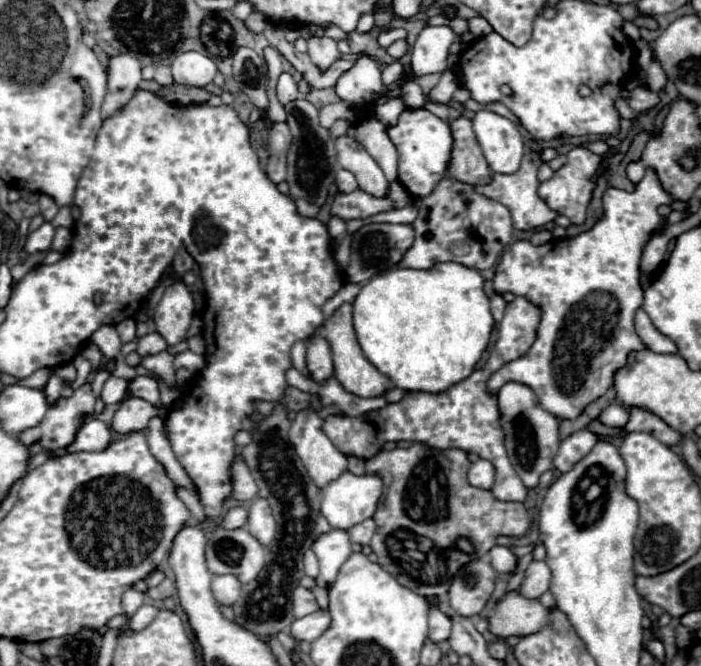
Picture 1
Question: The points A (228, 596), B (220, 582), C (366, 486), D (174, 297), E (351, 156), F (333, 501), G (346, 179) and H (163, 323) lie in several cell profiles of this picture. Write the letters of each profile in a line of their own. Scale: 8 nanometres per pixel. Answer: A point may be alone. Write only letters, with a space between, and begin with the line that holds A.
A B
C F
D H
E
G

